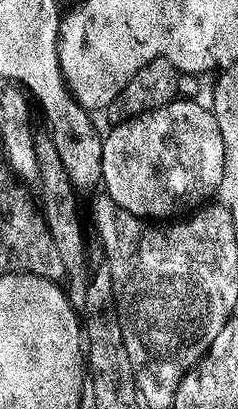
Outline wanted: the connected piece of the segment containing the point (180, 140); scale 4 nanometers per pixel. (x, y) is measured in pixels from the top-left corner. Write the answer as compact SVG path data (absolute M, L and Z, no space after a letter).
M175 99L156 111L148 111L131 121L125 121L102 142L100 185L106 188L105 196L117 208L143 219L170 219L177 209L182 209L201 189L215 184L222 168L219 131L211 110L204 104Z

